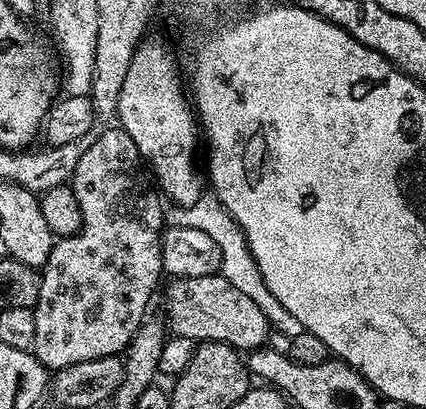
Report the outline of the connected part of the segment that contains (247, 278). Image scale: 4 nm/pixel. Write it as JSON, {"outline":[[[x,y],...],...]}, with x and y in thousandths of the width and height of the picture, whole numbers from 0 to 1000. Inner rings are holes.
{"outline":[[[474,472],[467,491],[458,491],[458,501],[430,509],[406,501],[399,509],[392,516],[392,535],[399,548],[467,560],[472,567],[486,570],[486,579],[495,579],[495,589],[505,589],[505,599],[514,599],[519,621],[514,667],[533,687],[542,687],[542,697],[552,697],[552,707],[563,707],[580,726],[589,726],[589,736],[599,736],[599,746],[613,758],[617,775],[648,817],[653,809],[655,817],[671,819],[671,831],[685,834],[718,814],[716,800],[702,795],[702,785],[692,785],[688,768],[674,765],[674,756],[664,756],[664,743],[646,736],[636,707],[627,707],[627,687],[617,687],[617,667],[608,667],[608,658],[589,628],[589,609],[570,579],[570,560],[561,560],[561,550],[542,531],[542,521],[533,521],[533,511],[509,489],[507,477]]]}

